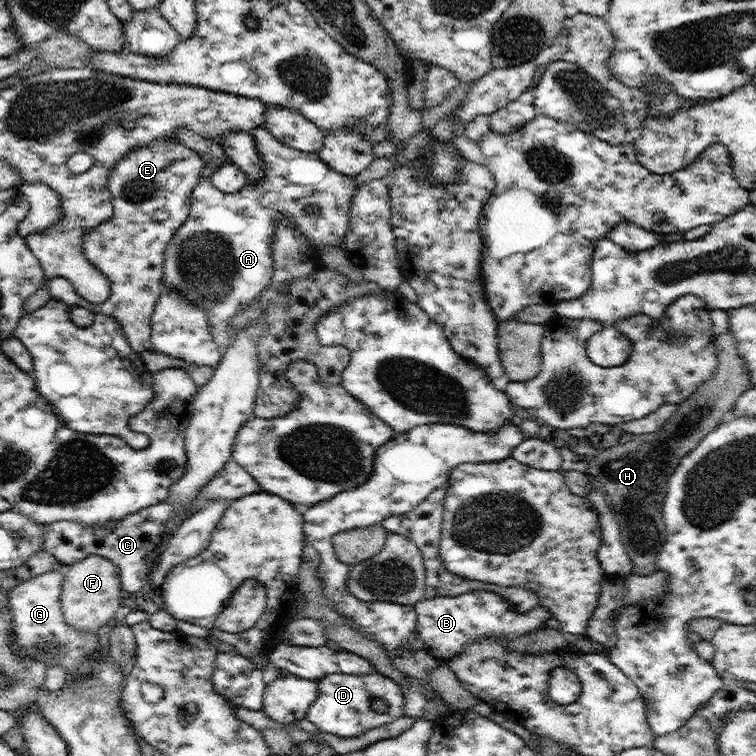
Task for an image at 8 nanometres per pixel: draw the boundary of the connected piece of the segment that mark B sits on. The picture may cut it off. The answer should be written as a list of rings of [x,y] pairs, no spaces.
[[[469,590],[466,594],[456,596],[437,596],[426,598],[423,596],[414,604],[417,612],[415,629],[422,637],[425,650],[432,658],[442,664],[448,664],[454,658],[460,658],[463,650],[474,641],[482,637],[496,637],[510,640],[523,634],[530,634],[546,627],[546,621],[551,618],[551,612],[542,605],[528,612],[516,612],[509,606],[509,600],[501,594],[485,590]]]

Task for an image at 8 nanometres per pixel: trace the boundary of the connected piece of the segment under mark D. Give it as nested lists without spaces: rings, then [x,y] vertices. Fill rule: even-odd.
[[[374,670],[372,673],[366,675],[328,674],[326,677],[318,681],[318,698],[309,706],[306,713],[306,719],[316,726],[317,730],[321,732],[330,733],[336,736],[350,738],[353,736],[364,735],[367,731],[378,728],[384,724],[389,724],[404,715],[404,694],[400,685],[398,685],[391,678],[386,677],[380,672]],[[376,698],[382,698],[389,706],[389,710],[379,712],[371,707],[371,702]]]

